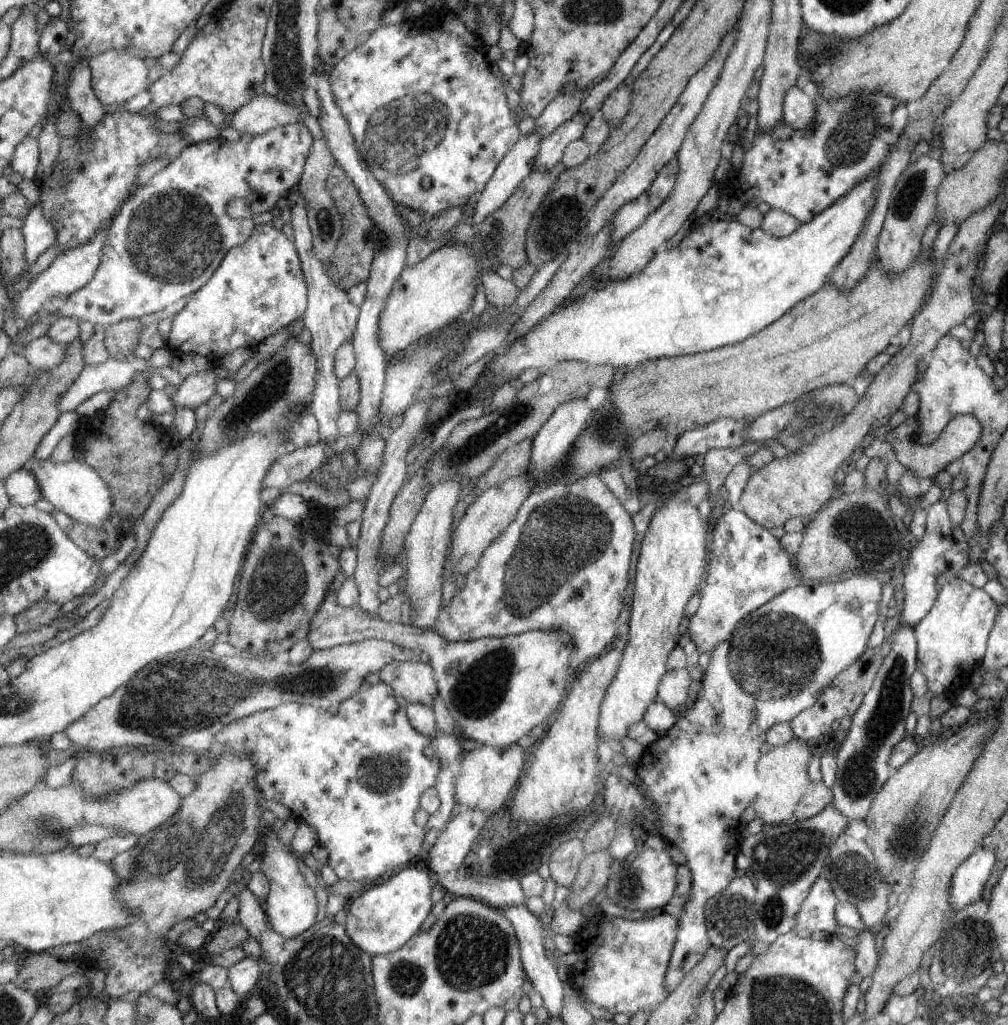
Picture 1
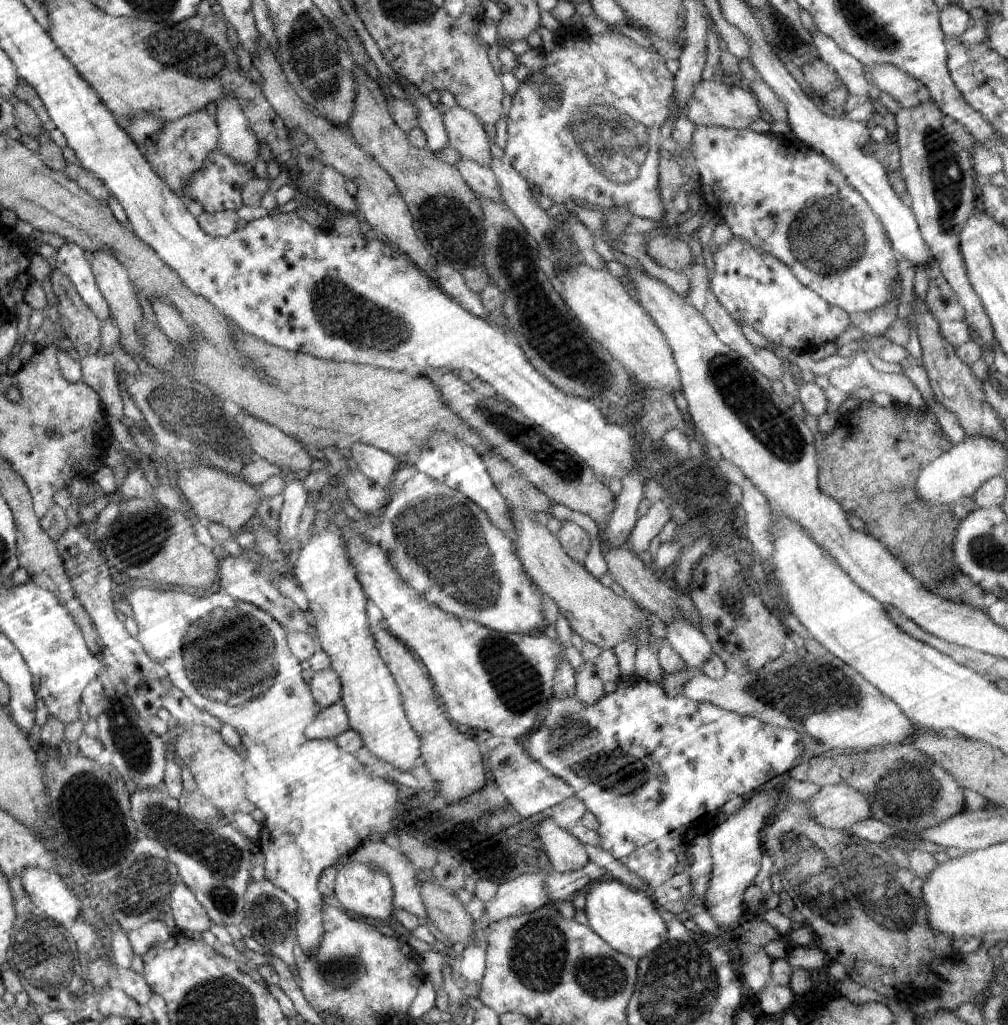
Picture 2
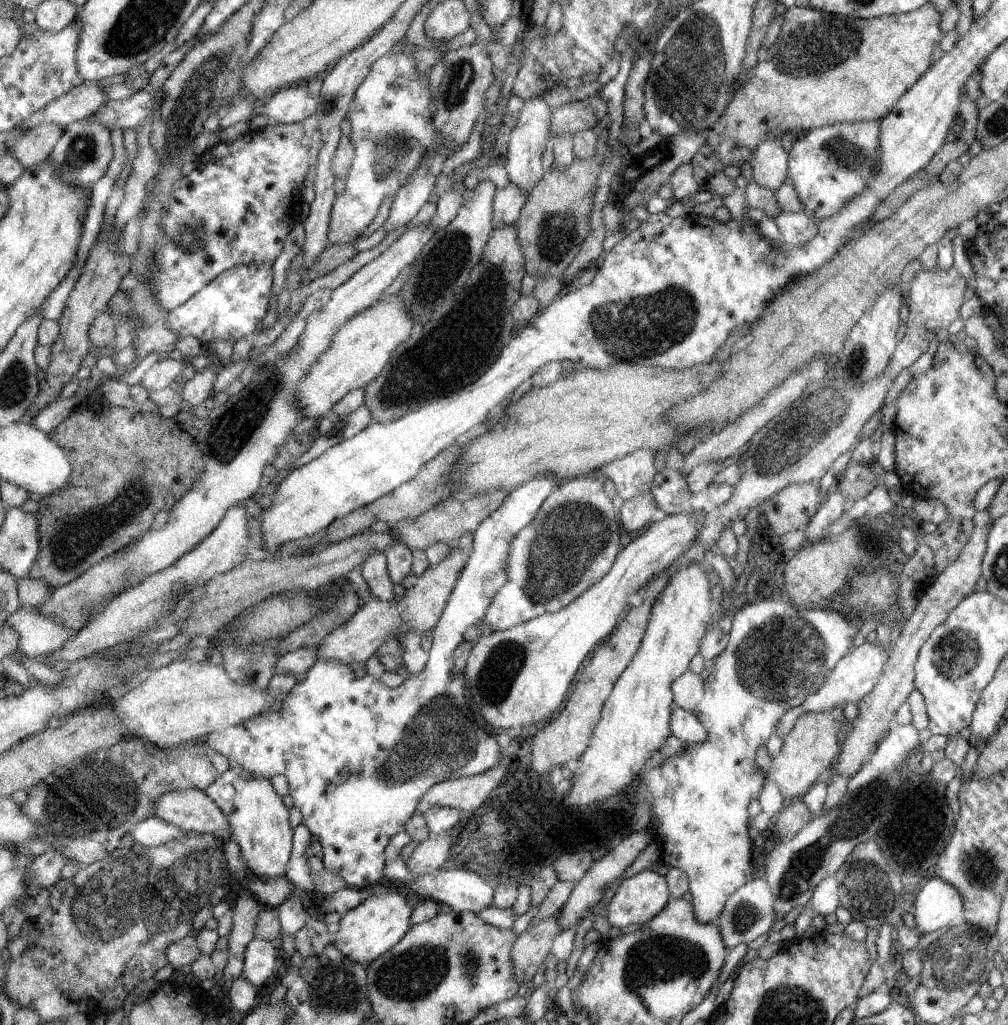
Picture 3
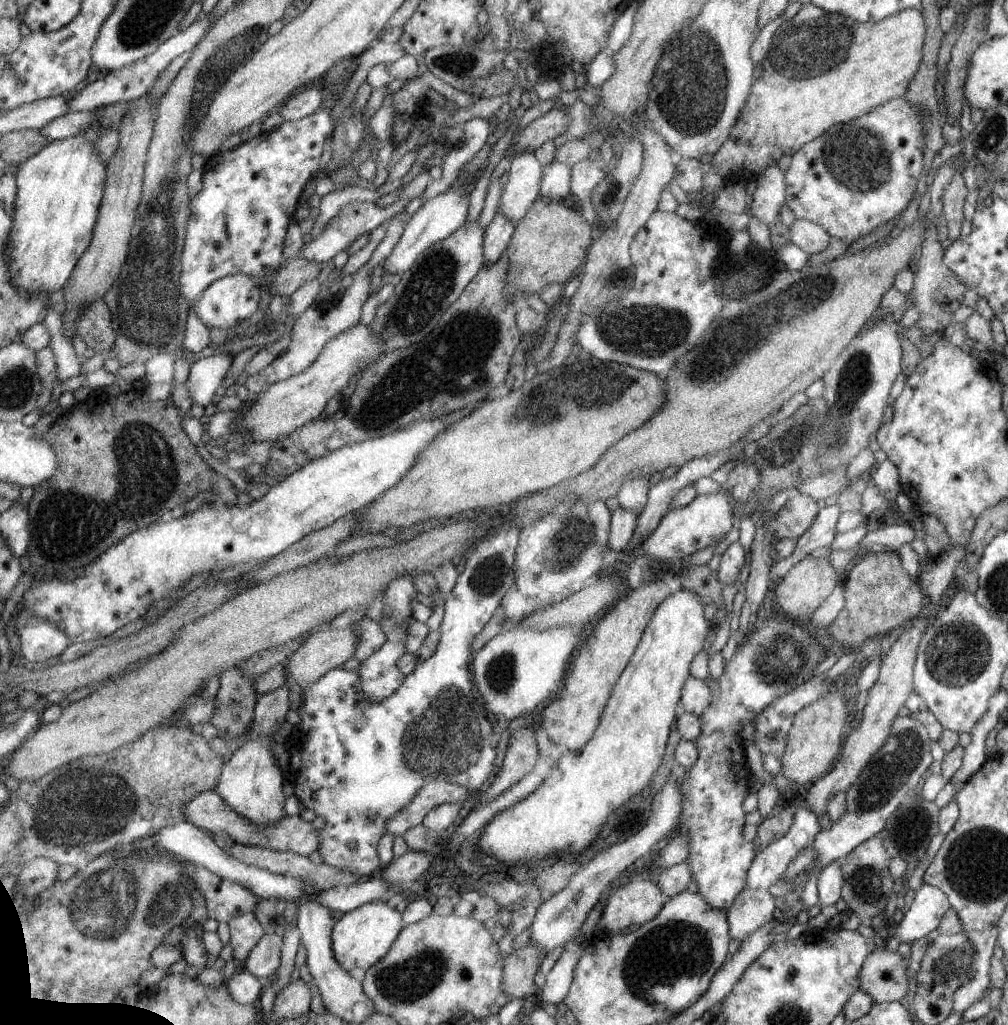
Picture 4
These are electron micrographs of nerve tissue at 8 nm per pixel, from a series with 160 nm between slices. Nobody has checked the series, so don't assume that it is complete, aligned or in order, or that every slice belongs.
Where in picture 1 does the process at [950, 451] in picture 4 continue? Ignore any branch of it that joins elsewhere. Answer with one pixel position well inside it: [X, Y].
[953, 385]

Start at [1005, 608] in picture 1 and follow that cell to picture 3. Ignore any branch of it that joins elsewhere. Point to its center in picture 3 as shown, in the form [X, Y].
[992, 708]

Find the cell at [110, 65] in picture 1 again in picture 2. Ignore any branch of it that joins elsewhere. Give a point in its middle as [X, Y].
[885, 78]

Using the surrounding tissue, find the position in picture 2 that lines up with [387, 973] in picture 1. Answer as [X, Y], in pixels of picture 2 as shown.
[620, 973]

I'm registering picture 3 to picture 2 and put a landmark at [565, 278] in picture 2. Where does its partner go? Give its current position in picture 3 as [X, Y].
[442, 278]

